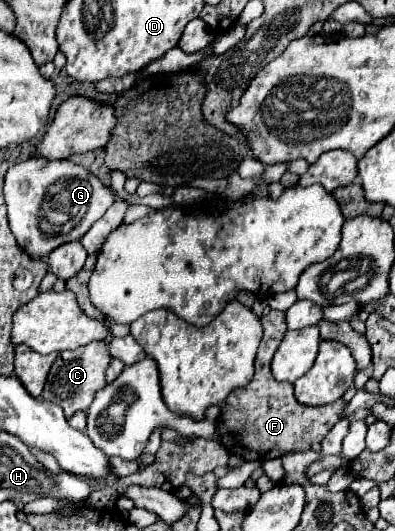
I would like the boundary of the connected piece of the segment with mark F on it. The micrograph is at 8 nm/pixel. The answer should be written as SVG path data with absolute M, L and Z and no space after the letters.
M269 311L261 317L261 325L265 329L265 335L259 345L259 353L255 359L255 377L251 385L245 385L243 389L235 389L231 397L227 397L227 407L221 413L217 421L217 429L221 435L221 441L225 449L233 455L239 455L245 461L267 461L275 457L283 457L291 451L307 451L313 443L321 443L323 437L329 433L329 429L345 419L343 413L345 401L337 401L335 405L325 407L303 407L293 397L293 385L291 383L277 383L271 375L271 359L277 351L285 331L285 313L283 311Z

